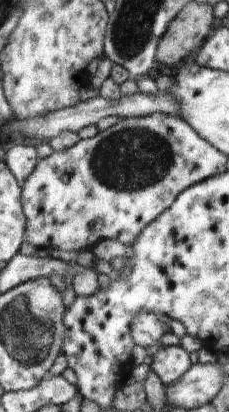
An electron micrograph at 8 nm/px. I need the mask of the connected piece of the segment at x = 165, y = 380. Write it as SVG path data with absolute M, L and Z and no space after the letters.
M179 345L162 347L152 358L150 369L165 386L176 383L193 365L188 351Z

